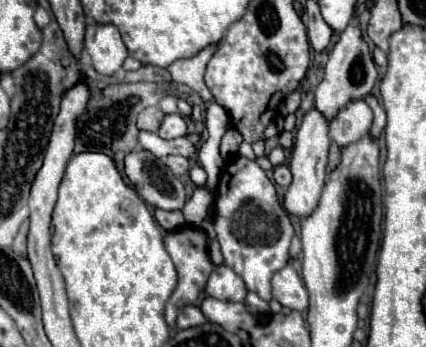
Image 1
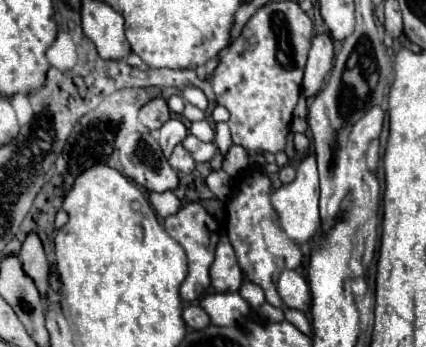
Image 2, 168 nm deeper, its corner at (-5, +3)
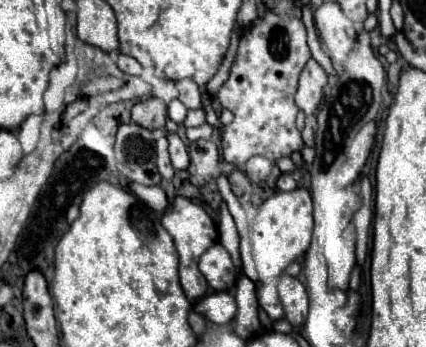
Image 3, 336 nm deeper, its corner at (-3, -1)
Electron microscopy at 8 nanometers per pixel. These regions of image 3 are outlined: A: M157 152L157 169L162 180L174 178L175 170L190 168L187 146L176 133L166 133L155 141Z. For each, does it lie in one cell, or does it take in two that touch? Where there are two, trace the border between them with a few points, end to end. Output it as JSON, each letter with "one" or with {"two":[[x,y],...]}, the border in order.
{"A":{"two":[[165,136],[170,163],[174,170]]}}

